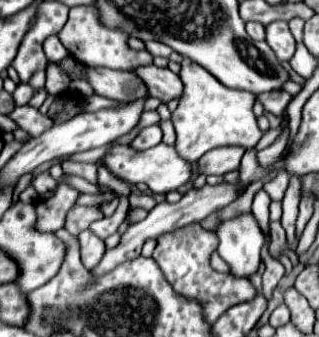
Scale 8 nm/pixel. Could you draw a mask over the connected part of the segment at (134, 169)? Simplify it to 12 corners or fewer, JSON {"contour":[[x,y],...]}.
{"contour":[[118,144],[104,156],[114,176],[154,194],[180,190],[192,164],[174,146]]}

